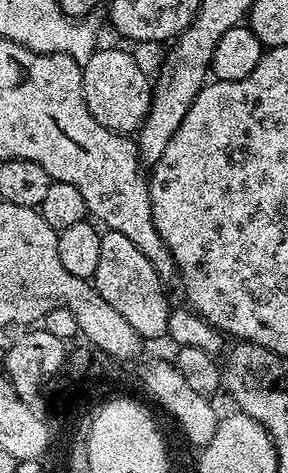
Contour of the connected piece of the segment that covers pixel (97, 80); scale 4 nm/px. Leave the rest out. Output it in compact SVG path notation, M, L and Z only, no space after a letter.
M101 46L82 66L82 93L94 121L119 135L131 136L139 131L152 104L153 85L150 75L148 79L147 73L140 68L139 61L120 47Z

